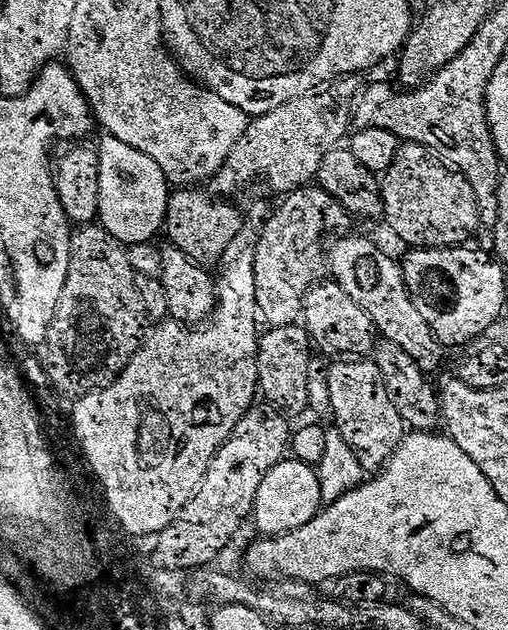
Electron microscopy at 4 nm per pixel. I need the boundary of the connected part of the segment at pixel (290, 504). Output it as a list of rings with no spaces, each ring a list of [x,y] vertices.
[[[296,459],[281,460],[271,471],[267,477],[263,479],[261,488],[257,495],[253,521],[256,521],[259,532],[262,536],[272,537],[274,535],[285,535],[288,531],[294,531],[297,528],[302,528],[320,514],[323,507],[321,497],[321,485],[318,475],[318,470],[312,465]]]

